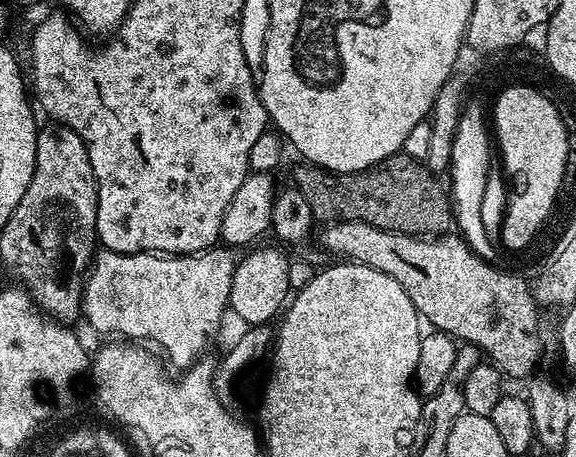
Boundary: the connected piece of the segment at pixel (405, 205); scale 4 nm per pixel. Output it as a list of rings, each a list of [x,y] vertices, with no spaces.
[[[397,153],[354,173],[327,171],[324,167],[317,167],[316,164],[307,161],[299,165],[301,167],[296,171],[294,186],[302,193],[302,197],[306,197],[313,220],[324,219],[325,224],[362,221],[378,229],[421,237],[439,237],[453,230],[453,202],[449,192],[440,188],[441,180],[419,159],[411,159],[409,155]]]

